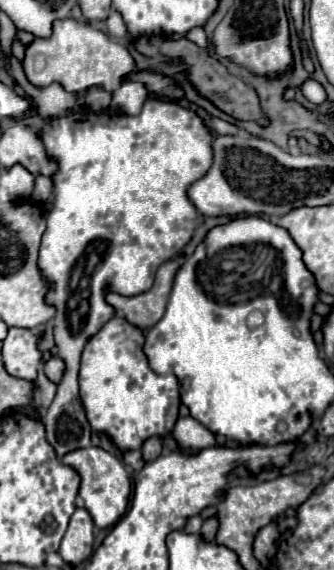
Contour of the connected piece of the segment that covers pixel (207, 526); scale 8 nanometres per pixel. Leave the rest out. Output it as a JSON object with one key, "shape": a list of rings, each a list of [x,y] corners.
{"shape":[[[215,519],[203,521],[203,527],[201,527],[201,531],[199,531],[201,539],[203,539],[203,541],[213,541],[213,539],[215,539],[215,533],[217,533],[217,521],[215,521]]]}

